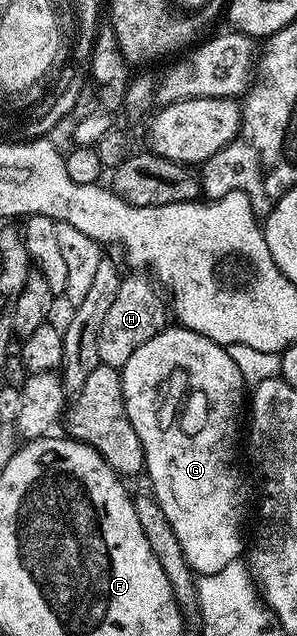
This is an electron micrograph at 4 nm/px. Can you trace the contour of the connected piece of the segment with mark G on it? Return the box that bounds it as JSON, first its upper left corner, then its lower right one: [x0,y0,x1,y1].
[121,328,245,576]

